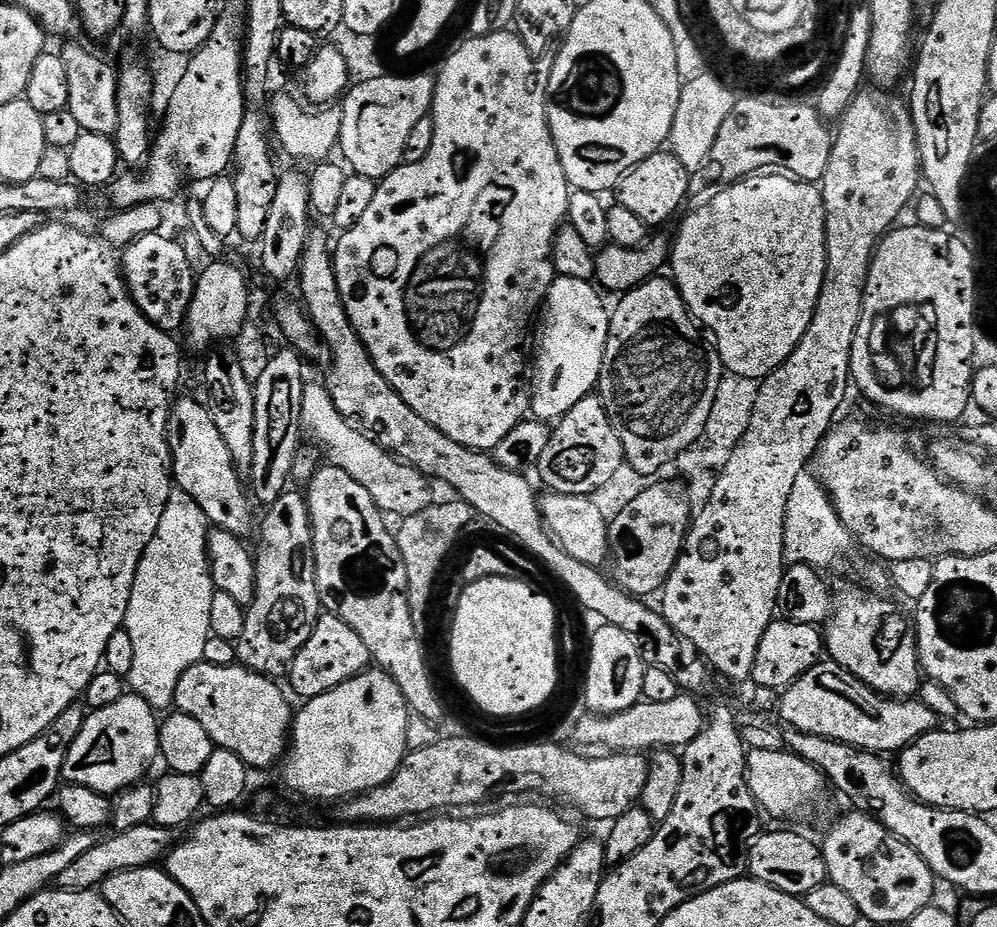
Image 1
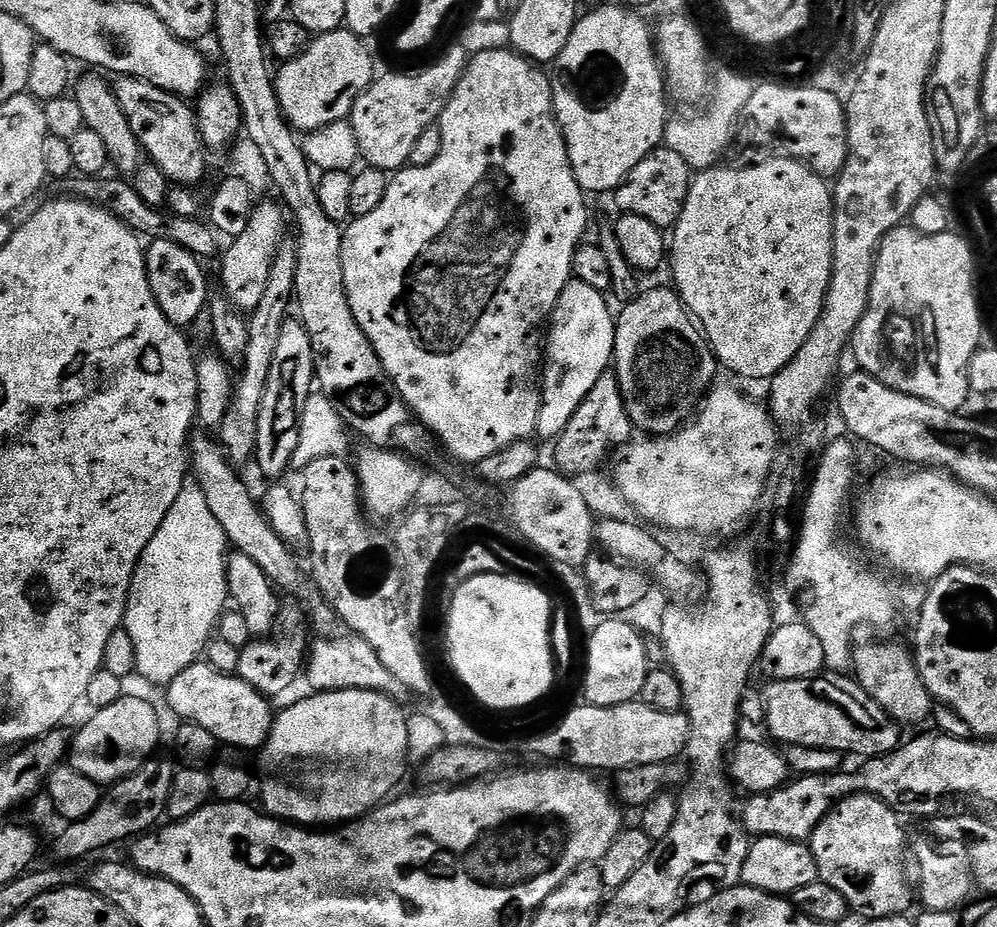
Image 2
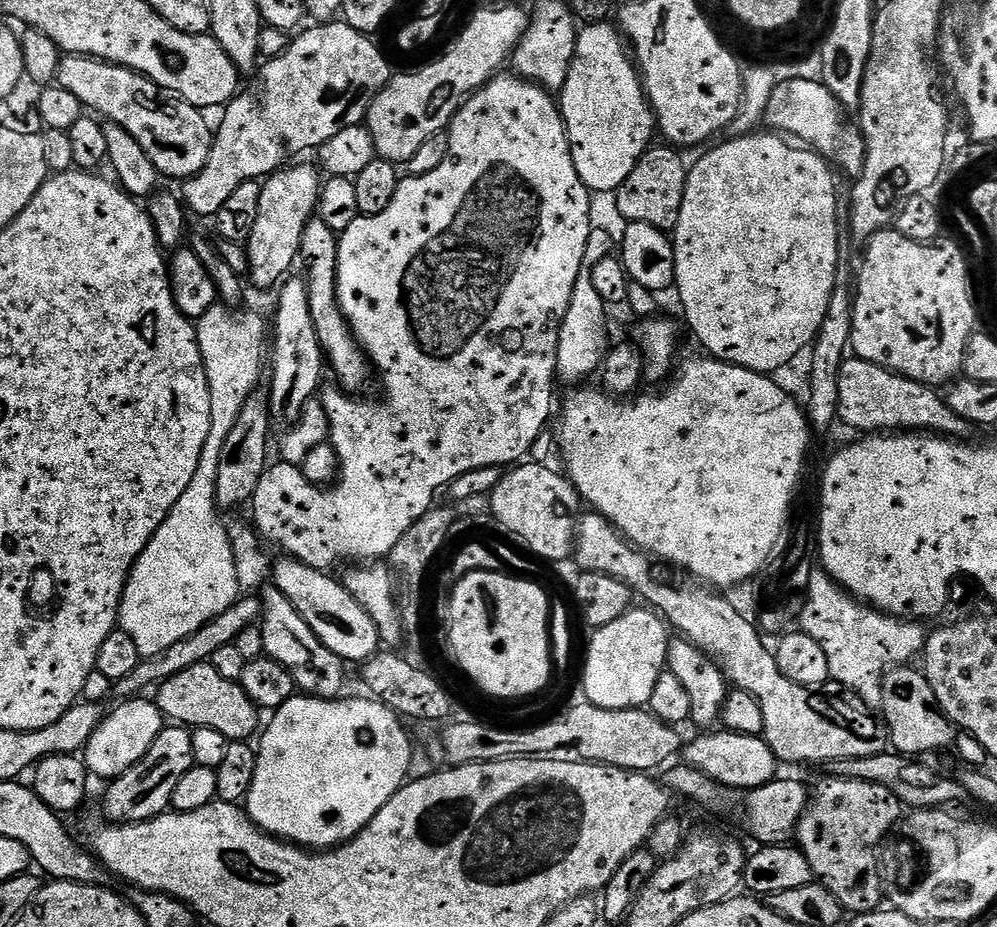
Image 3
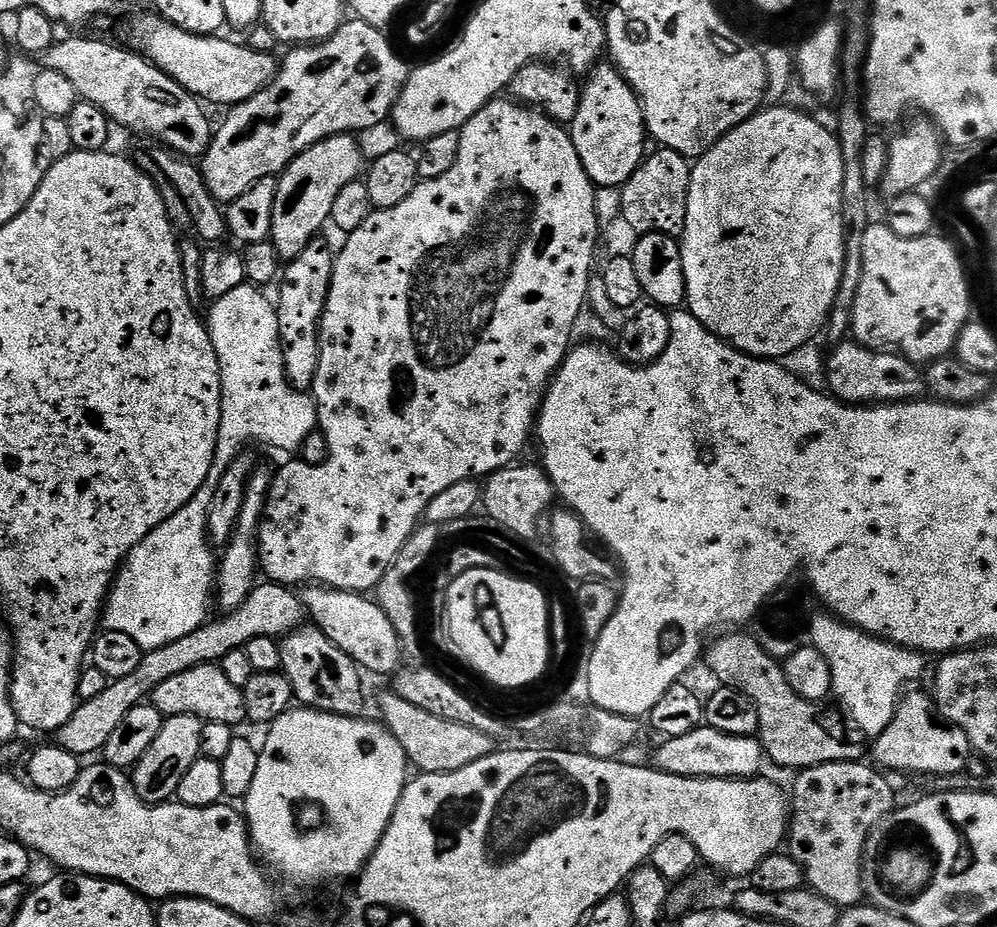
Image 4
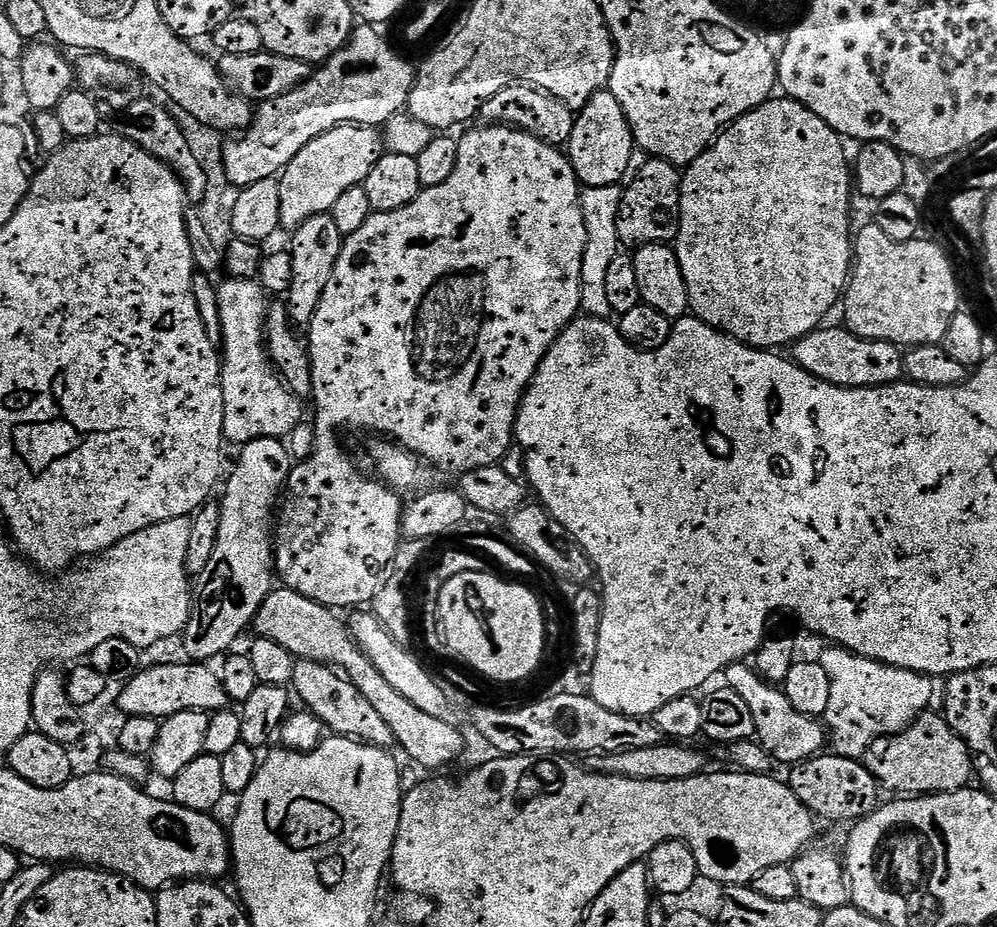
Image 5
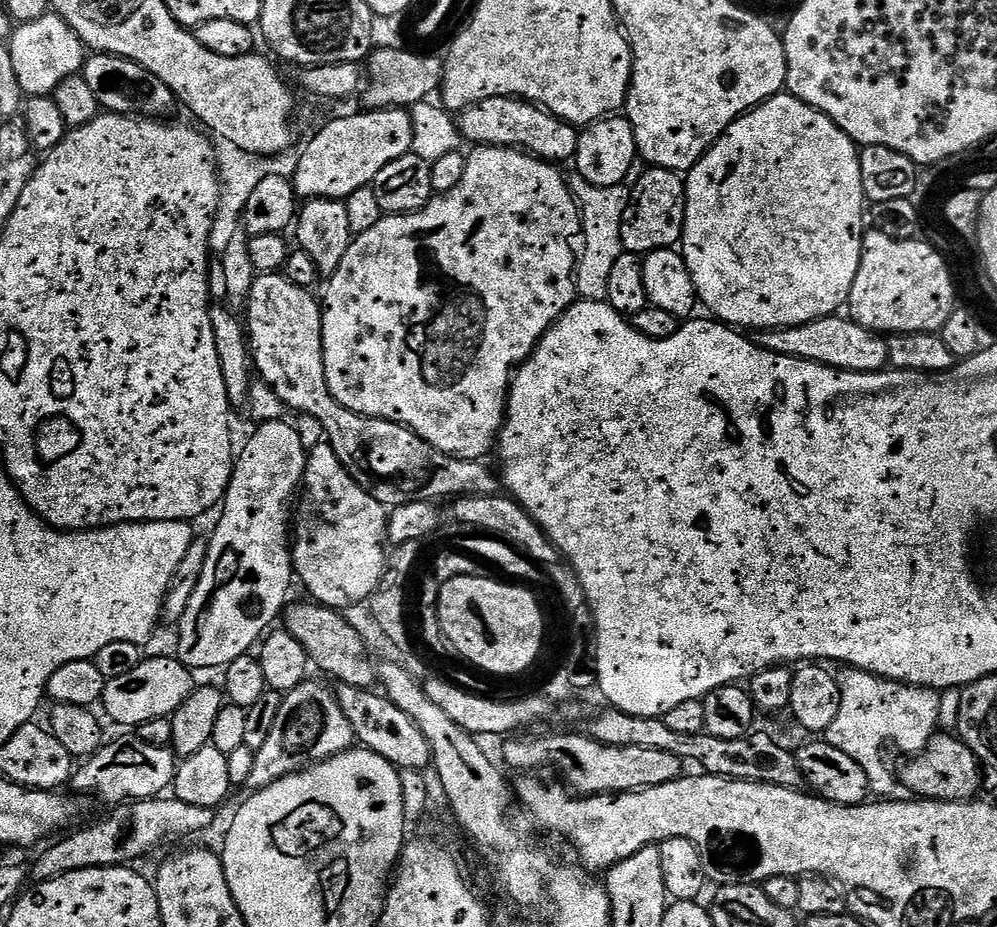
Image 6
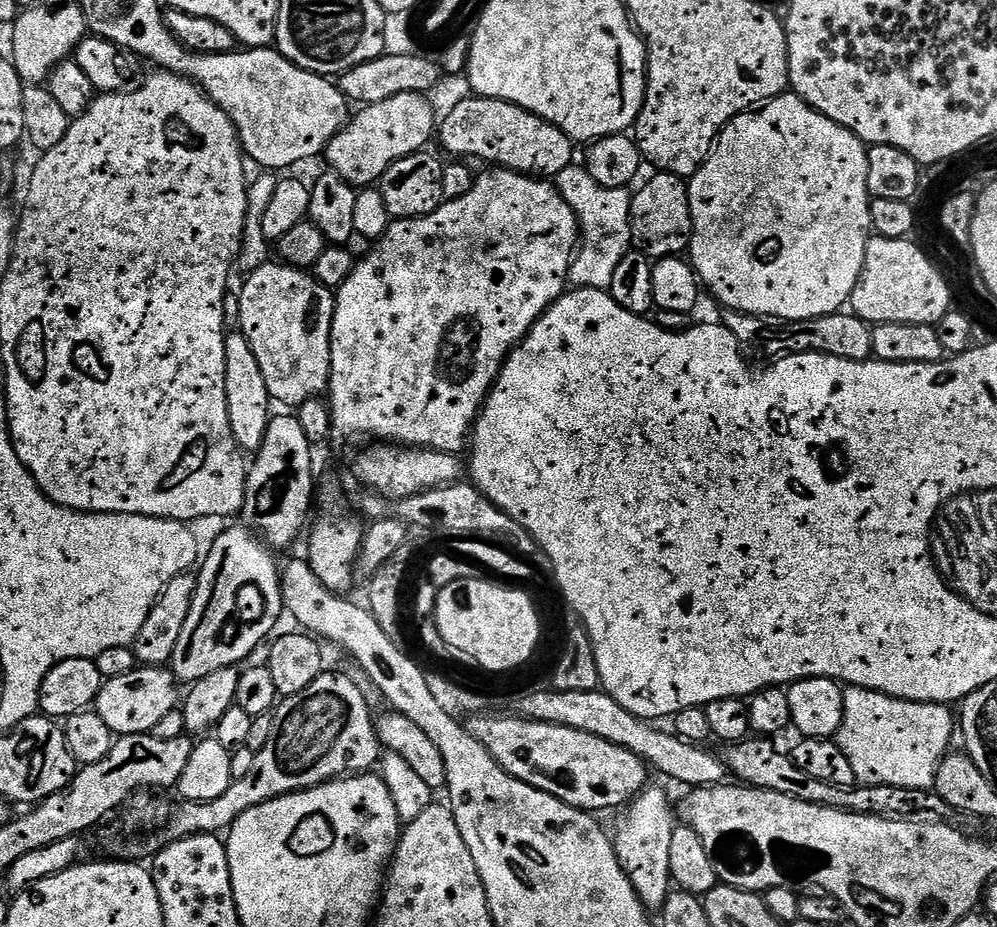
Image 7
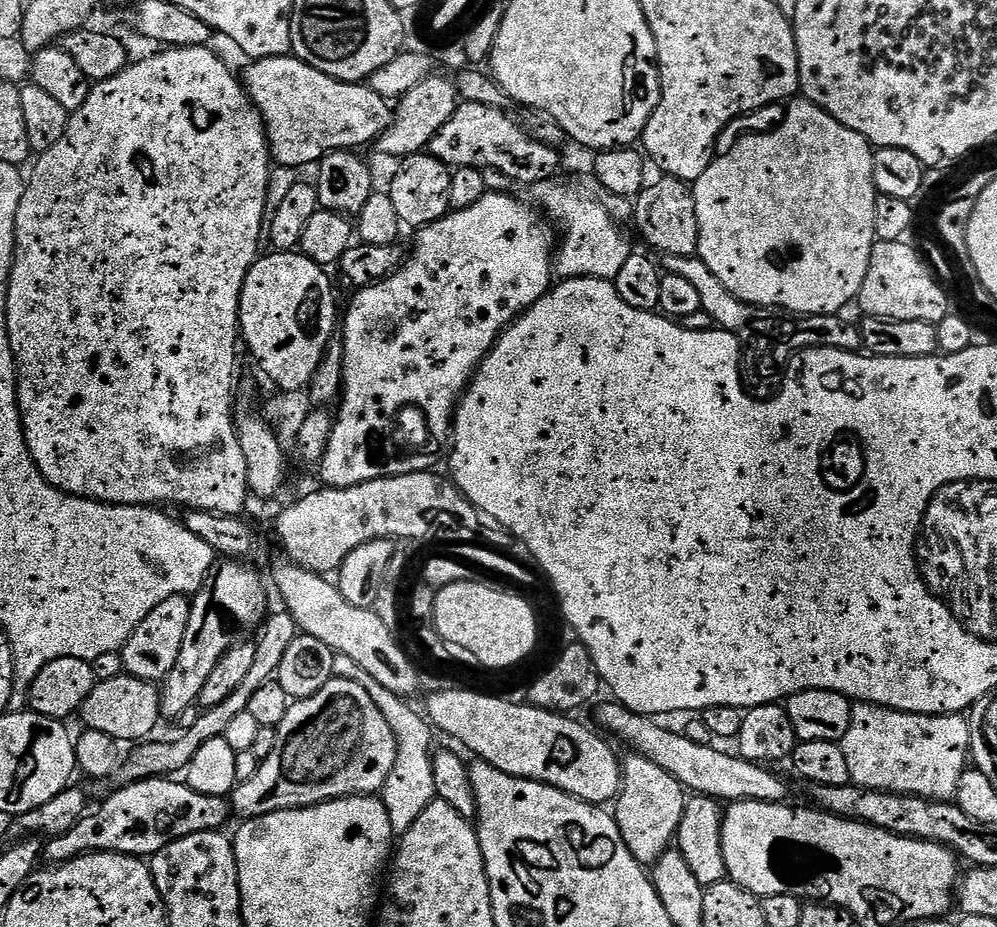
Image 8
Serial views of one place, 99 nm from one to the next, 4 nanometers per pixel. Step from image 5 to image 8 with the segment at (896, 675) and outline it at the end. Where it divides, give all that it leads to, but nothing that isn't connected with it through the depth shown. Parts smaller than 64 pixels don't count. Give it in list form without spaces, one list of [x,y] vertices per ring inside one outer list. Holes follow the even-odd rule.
[[[853,703],[850,714],[850,730],[838,742],[842,754],[846,754],[846,766],[850,766],[850,778],[853,784],[897,792],[907,796],[921,796],[927,800],[951,801],[958,790],[958,778],[970,764],[972,746],[972,726],[963,715],[927,716],[899,712],[893,708],[883,708],[877,704]]]

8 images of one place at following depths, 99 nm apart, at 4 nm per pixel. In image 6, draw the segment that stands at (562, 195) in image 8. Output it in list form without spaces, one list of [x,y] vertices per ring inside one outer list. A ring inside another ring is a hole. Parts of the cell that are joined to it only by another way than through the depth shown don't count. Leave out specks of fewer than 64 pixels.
[[[578,174],[569,175],[567,181],[576,203],[580,206],[582,241],[584,240],[585,248],[585,252],[582,252],[579,257],[575,271],[576,294],[581,300],[607,301],[610,270],[614,262],[618,262],[618,258],[625,252],[622,246],[622,218],[632,197],[632,189],[624,184],[594,186]]]

